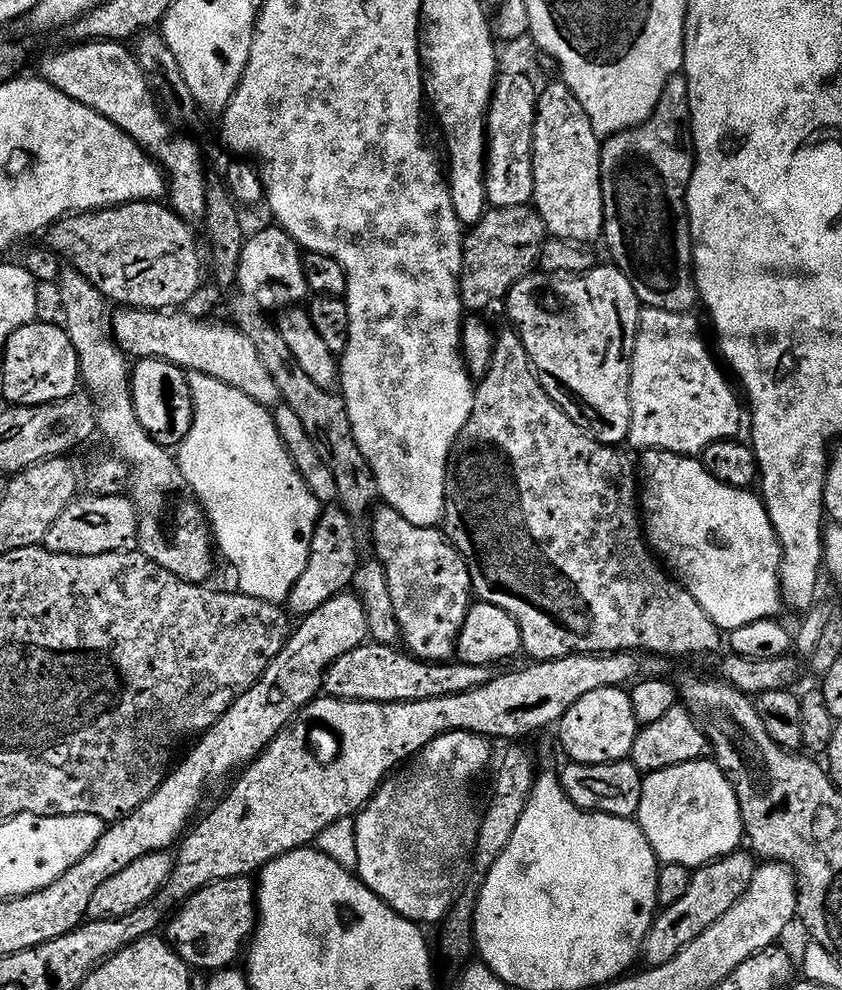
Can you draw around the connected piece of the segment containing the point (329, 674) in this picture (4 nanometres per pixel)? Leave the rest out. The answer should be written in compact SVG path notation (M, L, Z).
M363 644L350 654L344 654L326 671L322 688L331 699L402 703L406 698L442 694L442 690L456 686L456 682L446 680L450 674L430 674L428 664L404 652L390 659L388 665L378 664L374 667L374 652L369 646Z

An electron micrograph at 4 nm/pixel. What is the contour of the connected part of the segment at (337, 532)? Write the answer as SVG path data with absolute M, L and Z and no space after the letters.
M340 510L325 511L321 515L319 527L322 530L317 531L312 537L310 545L312 553L306 570L302 578L298 578L298 582L292 587L286 601L286 608L289 608L296 618L308 616L314 610L318 610L318 606L326 606L330 598L345 591L344 580L348 580L348 564L352 564L352 554L358 549L358 544L352 541L352 528L348 523L349 517Z

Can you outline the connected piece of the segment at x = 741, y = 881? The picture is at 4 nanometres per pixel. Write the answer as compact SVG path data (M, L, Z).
M734 852L691 873L692 881L689 882L688 889L665 910L664 917L657 922L656 929L649 934L648 941L644 944L644 956L648 959L649 969L670 962L715 920L722 918L735 904L741 903L758 867L757 861L752 861L746 852Z

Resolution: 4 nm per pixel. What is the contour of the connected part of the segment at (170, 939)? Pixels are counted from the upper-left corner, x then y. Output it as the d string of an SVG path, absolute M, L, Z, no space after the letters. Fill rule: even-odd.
M216 877L213 881L204 881L190 892L174 898L158 922L150 930L138 934L138 940L143 944L160 944L160 948L164 948L164 956L172 956L176 964L185 964L189 969L223 971L233 965L231 963L255 931L255 899L256 882L253 877Z

